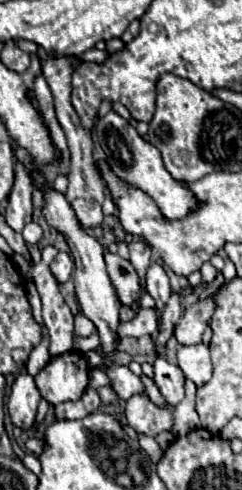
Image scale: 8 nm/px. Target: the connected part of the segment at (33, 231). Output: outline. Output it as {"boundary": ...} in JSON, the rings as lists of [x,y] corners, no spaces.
{"boundary":[[[28,223],[28,225],[24,227],[22,235],[24,235],[26,245],[34,245],[34,243],[40,241],[40,237],[42,237],[42,229],[40,229],[40,225],[36,225],[36,223]]]}

